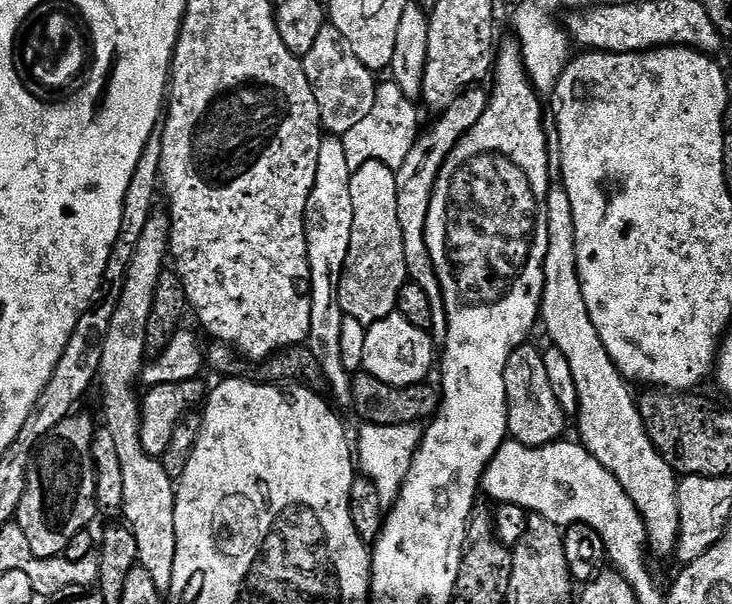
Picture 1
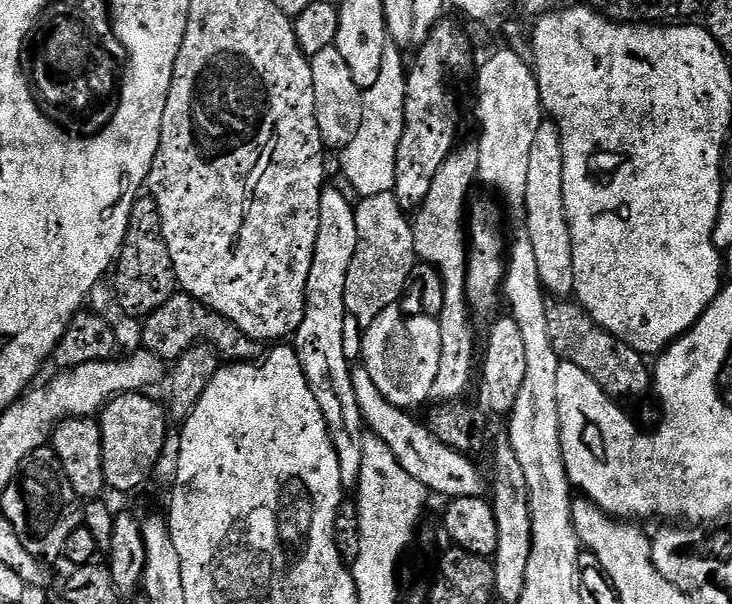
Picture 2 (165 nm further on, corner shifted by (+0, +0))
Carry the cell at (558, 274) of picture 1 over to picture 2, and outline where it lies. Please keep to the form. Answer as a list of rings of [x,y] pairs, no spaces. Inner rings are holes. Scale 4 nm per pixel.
[[[541,122],[538,135],[534,138],[534,147],[530,150],[523,215],[528,216],[526,234],[534,246],[534,259],[538,261],[538,274],[544,284],[544,291],[551,295],[553,292],[556,298],[568,298],[574,293],[574,254],[564,209],[563,181],[564,155],[560,129],[551,122]]]

